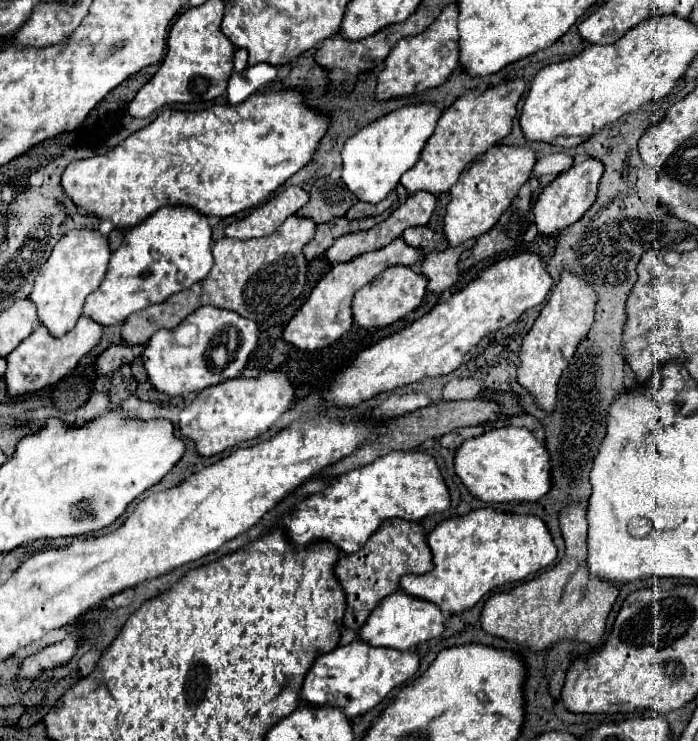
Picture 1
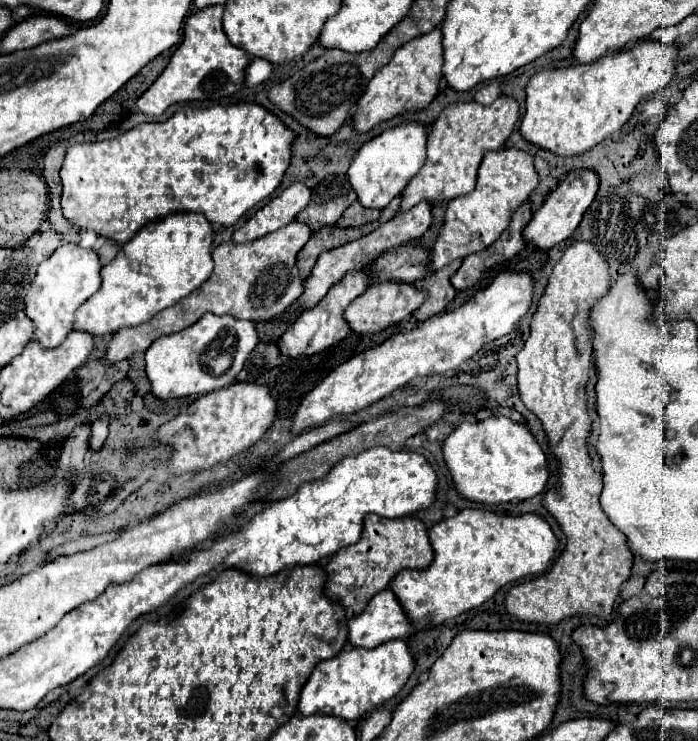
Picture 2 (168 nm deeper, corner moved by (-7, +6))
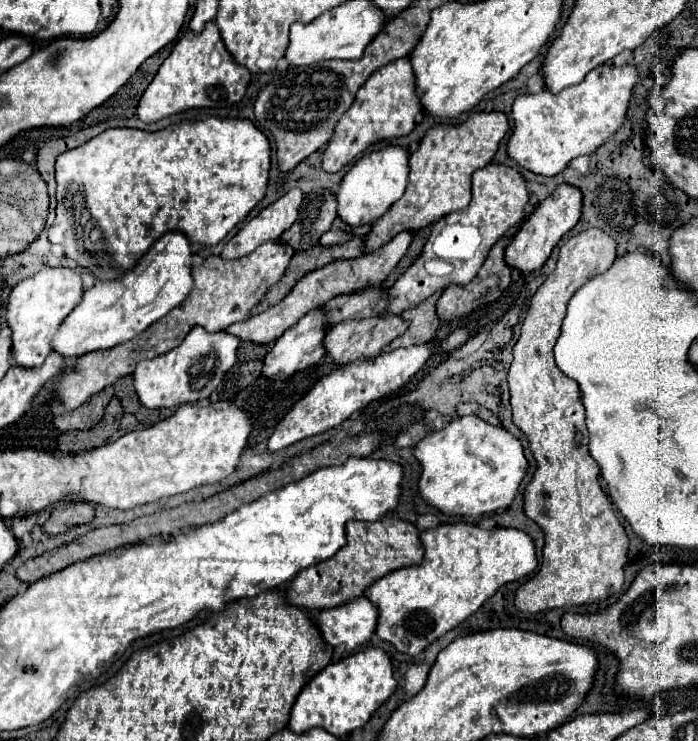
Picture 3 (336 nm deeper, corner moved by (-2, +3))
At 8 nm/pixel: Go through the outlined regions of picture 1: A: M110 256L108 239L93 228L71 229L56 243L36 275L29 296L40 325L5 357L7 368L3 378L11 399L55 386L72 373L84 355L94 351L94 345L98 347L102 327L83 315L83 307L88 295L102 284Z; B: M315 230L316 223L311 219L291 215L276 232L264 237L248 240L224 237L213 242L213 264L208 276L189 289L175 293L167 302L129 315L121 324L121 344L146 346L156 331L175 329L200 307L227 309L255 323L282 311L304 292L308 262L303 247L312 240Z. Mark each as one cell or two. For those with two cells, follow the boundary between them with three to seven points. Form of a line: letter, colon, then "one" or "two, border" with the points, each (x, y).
A: two, border (82, 315), (70, 330), (59, 337), (53, 337), (40, 325)
B: one

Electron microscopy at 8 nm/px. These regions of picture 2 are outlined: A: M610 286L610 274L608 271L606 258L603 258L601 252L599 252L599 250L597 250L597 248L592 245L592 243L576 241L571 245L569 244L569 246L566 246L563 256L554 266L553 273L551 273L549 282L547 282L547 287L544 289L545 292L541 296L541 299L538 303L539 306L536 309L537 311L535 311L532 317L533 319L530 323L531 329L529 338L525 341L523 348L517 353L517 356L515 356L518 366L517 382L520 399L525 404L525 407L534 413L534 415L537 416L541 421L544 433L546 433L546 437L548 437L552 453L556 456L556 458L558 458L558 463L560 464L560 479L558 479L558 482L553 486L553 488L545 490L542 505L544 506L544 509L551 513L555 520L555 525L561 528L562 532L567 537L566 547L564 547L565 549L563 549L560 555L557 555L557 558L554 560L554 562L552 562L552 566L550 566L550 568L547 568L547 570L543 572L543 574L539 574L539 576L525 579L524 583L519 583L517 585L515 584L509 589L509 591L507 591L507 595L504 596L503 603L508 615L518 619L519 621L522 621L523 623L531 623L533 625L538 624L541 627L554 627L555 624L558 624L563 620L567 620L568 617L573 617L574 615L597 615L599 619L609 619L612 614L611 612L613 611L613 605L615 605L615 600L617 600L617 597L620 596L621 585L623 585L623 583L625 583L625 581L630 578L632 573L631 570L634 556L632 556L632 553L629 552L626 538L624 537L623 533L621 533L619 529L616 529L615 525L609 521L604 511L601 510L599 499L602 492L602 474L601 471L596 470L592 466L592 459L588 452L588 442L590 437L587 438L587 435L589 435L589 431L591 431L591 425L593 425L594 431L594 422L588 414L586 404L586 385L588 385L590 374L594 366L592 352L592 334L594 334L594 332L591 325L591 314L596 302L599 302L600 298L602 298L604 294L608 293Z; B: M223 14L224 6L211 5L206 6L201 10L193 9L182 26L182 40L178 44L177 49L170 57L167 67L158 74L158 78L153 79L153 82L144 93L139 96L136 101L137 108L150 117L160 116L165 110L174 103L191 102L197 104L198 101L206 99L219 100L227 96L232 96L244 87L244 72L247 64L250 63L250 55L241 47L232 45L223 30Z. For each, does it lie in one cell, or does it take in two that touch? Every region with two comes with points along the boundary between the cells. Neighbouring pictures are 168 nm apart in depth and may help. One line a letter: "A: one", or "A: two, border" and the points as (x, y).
A: one
B: one

